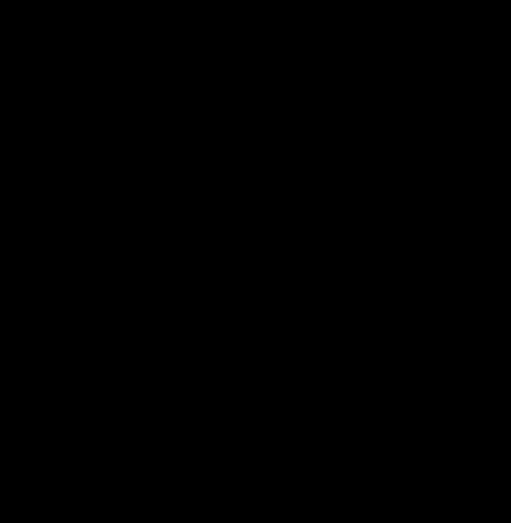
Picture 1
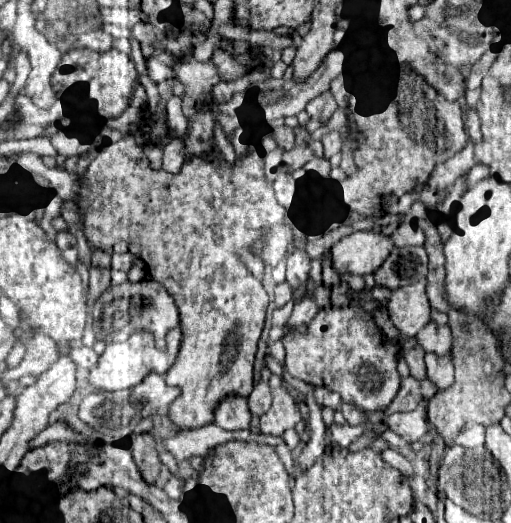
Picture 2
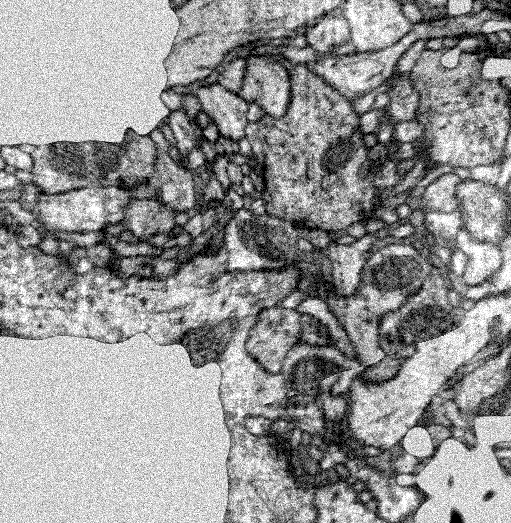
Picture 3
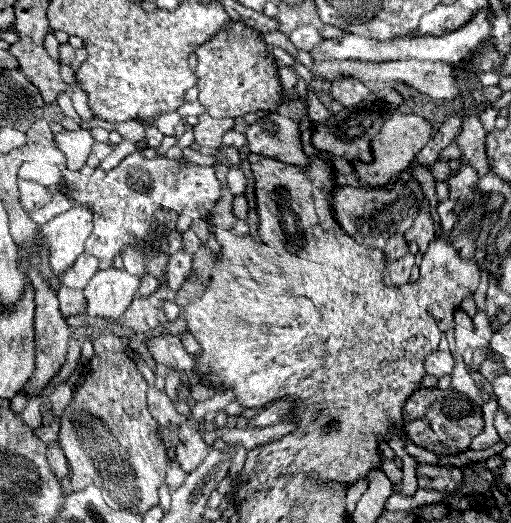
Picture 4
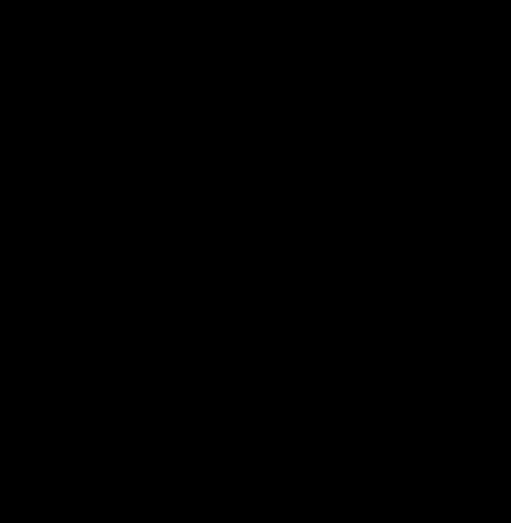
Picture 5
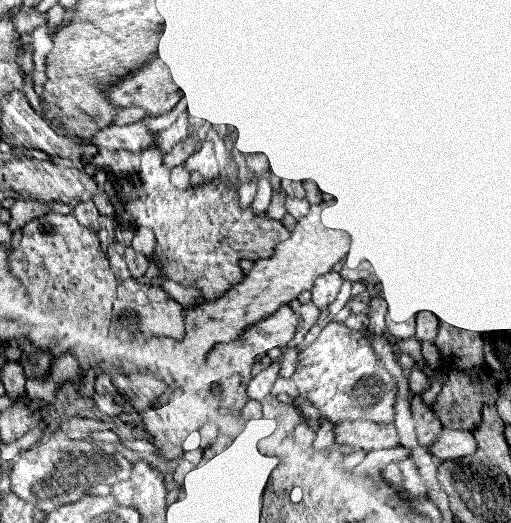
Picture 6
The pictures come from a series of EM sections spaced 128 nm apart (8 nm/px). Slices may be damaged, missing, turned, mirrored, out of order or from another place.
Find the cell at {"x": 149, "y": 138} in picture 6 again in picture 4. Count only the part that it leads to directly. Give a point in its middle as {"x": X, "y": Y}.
{"x": 438, "y": 363}

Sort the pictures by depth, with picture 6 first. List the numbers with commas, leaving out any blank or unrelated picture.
6, 2, 4, 3

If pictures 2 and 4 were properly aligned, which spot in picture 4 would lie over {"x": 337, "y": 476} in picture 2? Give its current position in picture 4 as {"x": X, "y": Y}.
{"x": 146, "y": 84}

